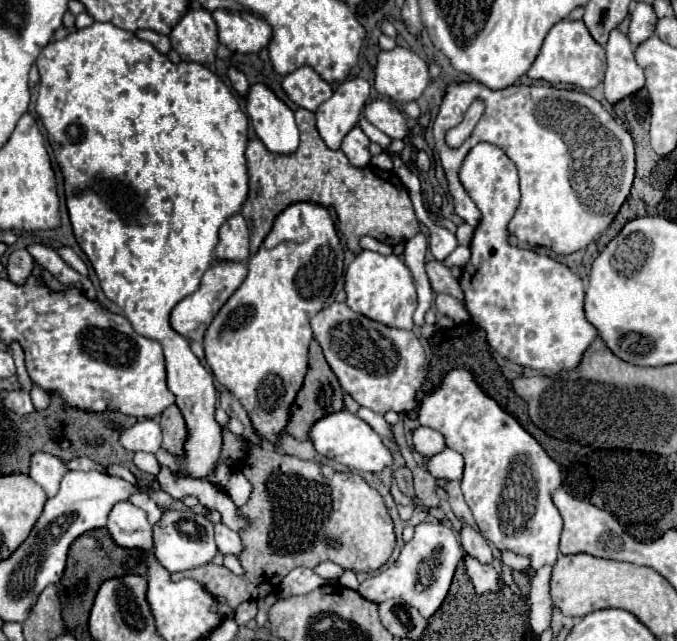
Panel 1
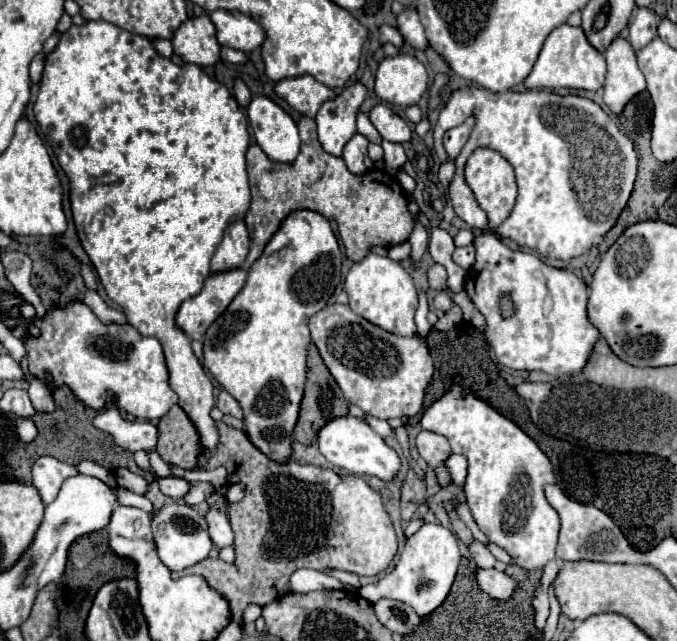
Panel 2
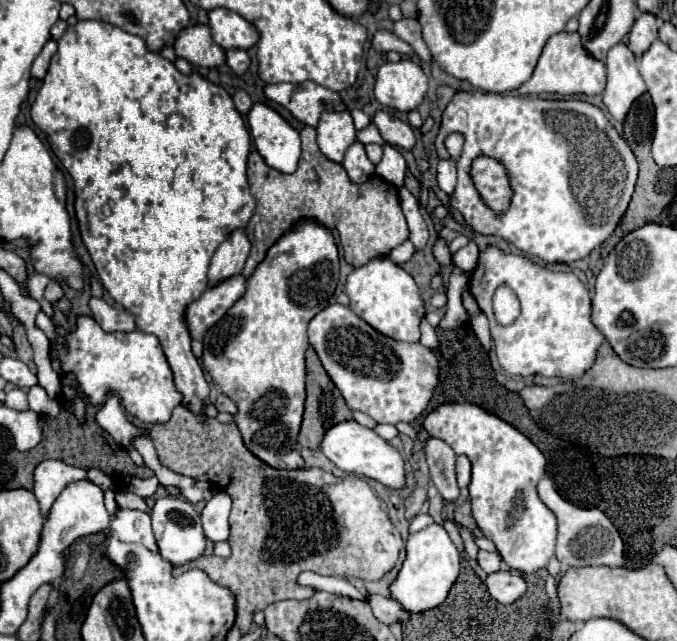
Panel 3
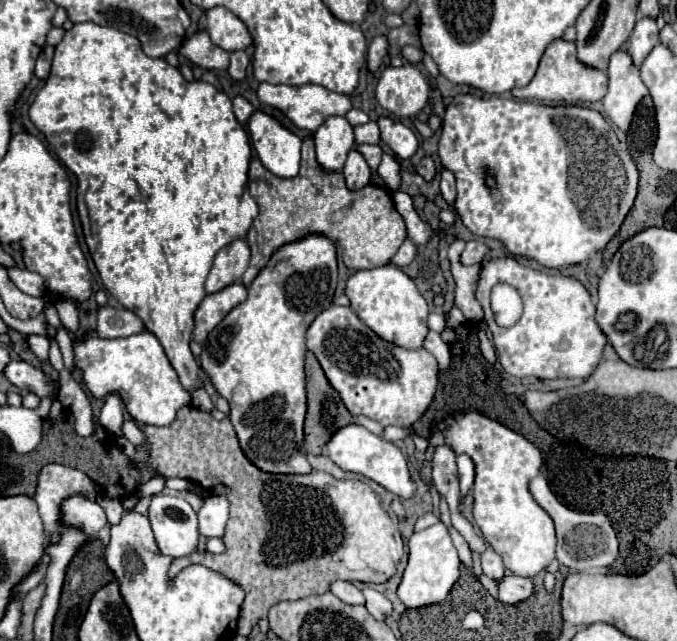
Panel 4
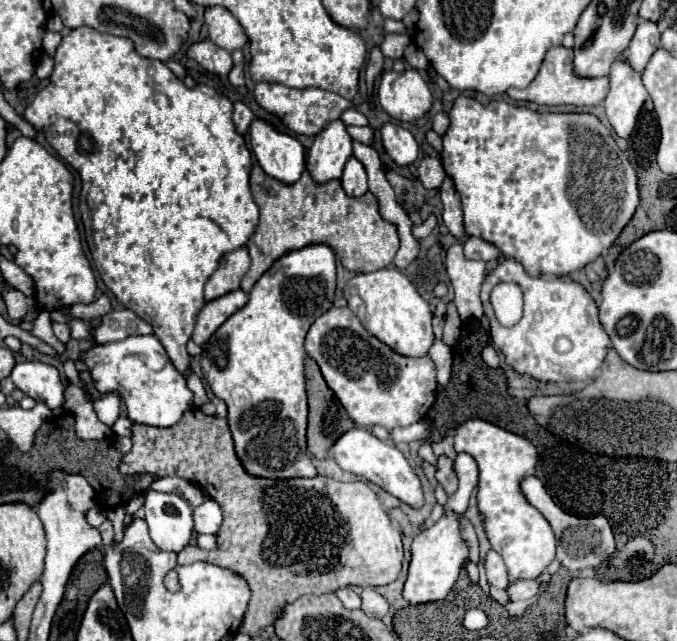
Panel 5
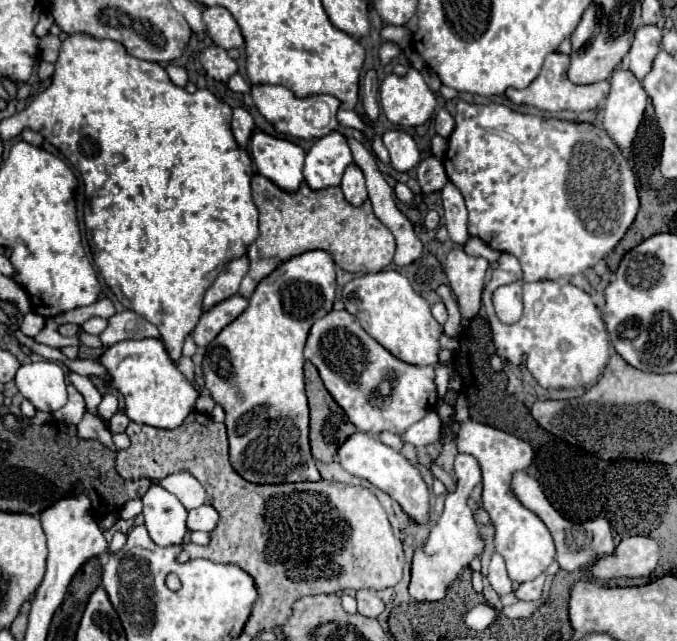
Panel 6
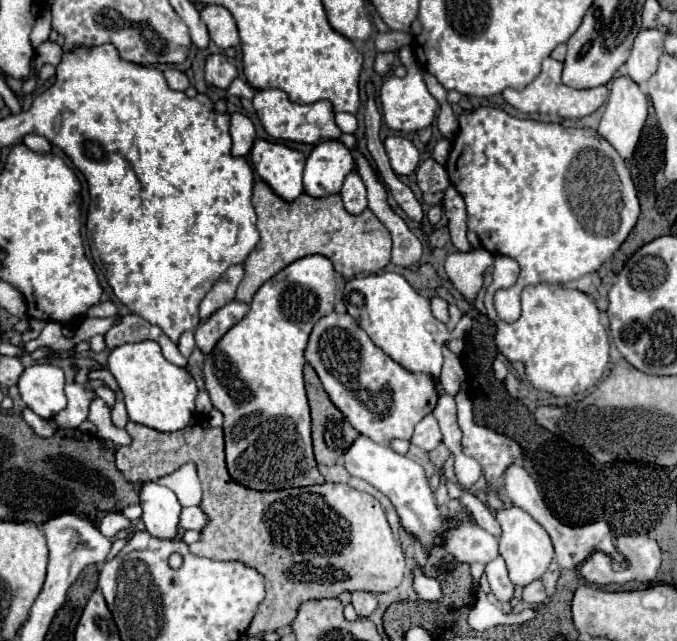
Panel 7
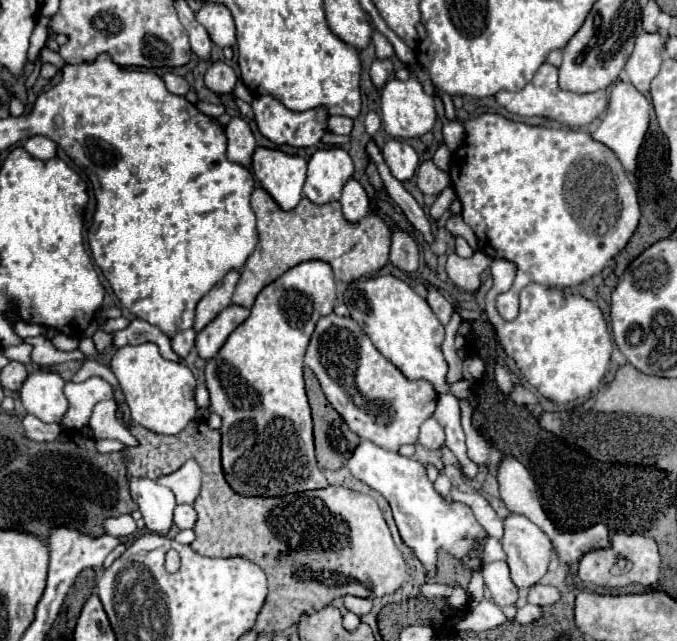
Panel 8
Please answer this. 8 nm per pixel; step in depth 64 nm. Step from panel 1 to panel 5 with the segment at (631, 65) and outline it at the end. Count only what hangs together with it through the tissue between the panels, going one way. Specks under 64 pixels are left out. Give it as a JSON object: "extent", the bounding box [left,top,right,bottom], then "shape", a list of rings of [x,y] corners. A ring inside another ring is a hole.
{"extent":[604,60,648,138],"shape":[[[616,60],[610,68],[610,92],[604,100],[606,116],[614,132],[622,138],[628,138],[634,130],[638,112],[648,98],[648,92],[642,84],[640,74],[626,62]]]}

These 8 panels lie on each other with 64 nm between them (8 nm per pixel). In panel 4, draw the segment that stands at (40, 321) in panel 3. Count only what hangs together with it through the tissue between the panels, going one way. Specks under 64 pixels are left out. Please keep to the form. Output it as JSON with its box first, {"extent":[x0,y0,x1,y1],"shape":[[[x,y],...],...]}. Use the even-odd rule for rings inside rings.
{"extent":[46,324,94,436],"shape":[[[46,324],[46,334],[50,340],[50,366],[58,372],[58,380],[60,380],[60,392],[58,392],[58,400],[62,402],[62,406],[66,406],[74,418],[76,418],[76,432],[80,436],[88,436],[92,434],[94,426],[92,426],[92,408],[90,408],[90,400],[86,396],[86,392],[78,386],[78,382],[72,380],[70,372],[64,368],[62,362],[62,352],[56,344],[56,328],[52,328],[50,324]]]}

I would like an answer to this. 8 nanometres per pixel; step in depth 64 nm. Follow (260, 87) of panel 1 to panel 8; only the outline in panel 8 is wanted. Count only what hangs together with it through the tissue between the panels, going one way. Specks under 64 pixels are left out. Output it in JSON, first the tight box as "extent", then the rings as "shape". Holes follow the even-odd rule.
{"extent":[252,146,306,210],"shape":[[[258,146],[252,156],[252,170],[280,208],[292,210],[300,202],[306,178],[306,160],[302,156]]]}

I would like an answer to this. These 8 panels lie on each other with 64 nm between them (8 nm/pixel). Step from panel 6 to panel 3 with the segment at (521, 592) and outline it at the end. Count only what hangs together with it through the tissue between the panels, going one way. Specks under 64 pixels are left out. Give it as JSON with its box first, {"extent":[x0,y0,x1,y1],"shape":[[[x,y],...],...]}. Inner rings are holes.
{"extent":[484,572,526,604],"shape":[[[492,572],[486,576],[484,586],[488,594],[498,600],[500,604],[512,604],[526,592],[526,582],[520,574],[510,572]]]}

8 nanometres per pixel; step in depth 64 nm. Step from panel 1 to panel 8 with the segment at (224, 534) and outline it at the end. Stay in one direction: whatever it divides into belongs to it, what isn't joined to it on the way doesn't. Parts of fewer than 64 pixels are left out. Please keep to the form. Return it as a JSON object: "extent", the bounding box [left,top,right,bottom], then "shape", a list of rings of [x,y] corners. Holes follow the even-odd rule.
{"extent":[174,504,198,530],"shape":[[[178,504],[176,506],[176,512],[174,512],[174,524],[184,530],[184,528],[194,528],[196,526],[196,520],[198,520],[198,514],[196,510],[190,506],[190,504]]]}

